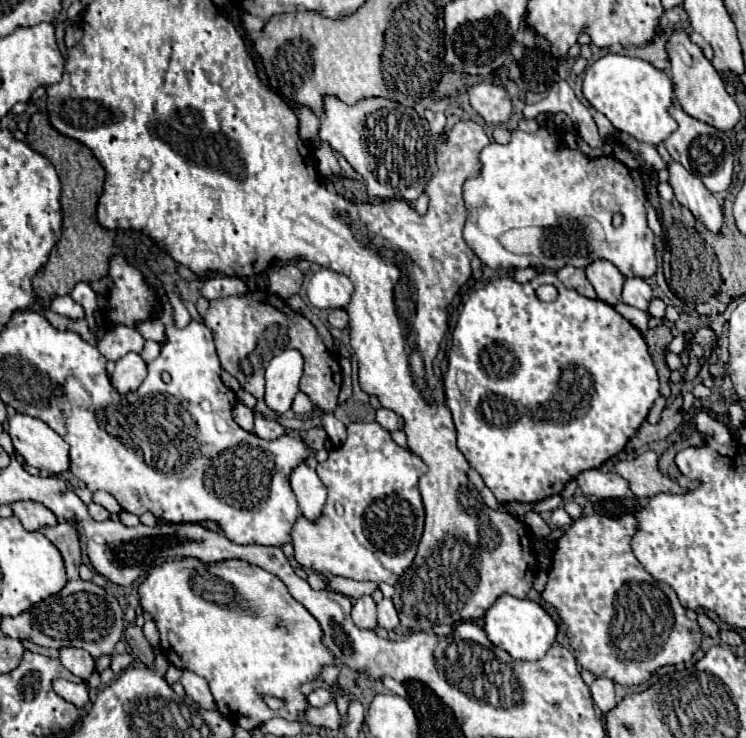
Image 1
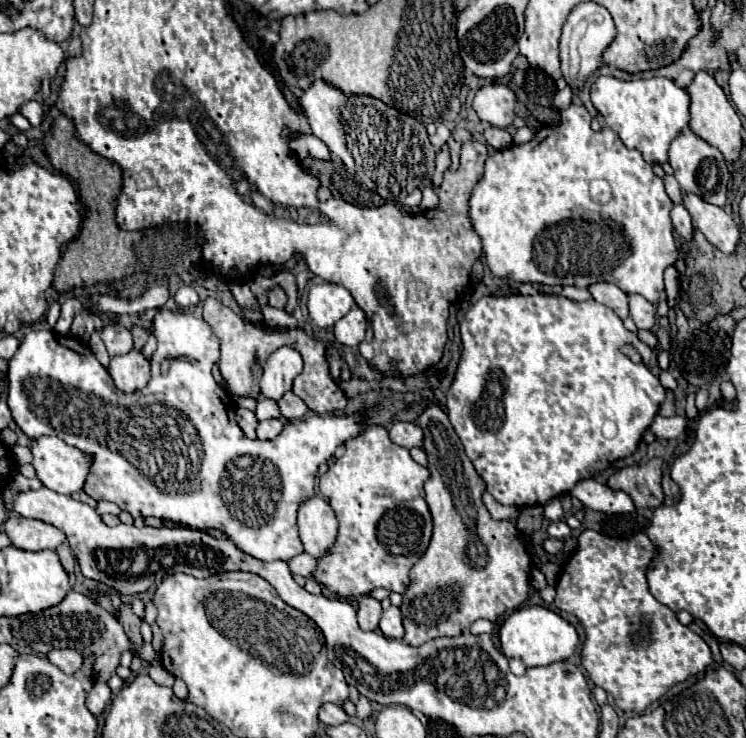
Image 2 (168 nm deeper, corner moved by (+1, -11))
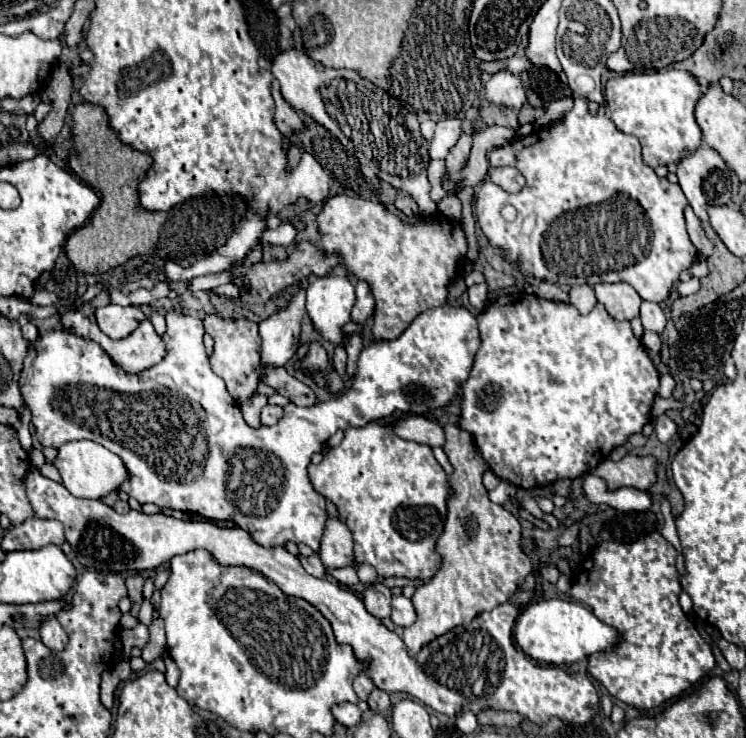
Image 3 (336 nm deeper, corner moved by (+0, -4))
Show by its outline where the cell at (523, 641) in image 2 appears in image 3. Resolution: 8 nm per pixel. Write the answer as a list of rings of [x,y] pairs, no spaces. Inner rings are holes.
[[[535,599],[531,601],[515,621],[515,641],[523,649],[525,655],[539,663],[551,665],[567,665],[573,661],[581,661],[591,653],[611,649],[619,641],[619,633],[601,623],[593,613],[575,601],[563,599]]]

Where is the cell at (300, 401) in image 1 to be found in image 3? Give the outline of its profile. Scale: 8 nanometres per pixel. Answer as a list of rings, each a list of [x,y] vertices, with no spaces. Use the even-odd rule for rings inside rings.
[[[263,369],[263,381],[267,385],[271,385],[279,395],[287,397],[291,403],[299,405],[299,407],[309,407],[315,405],[315,393],[301,383],[299,379],[295,379],[293,375],[287,373],[287,369]]]

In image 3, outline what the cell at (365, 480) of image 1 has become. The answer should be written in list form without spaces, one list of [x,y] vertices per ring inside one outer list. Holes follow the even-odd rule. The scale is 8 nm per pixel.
[[[369,423],[361,429],[347,429],[345,431],[345,437],[341,441],[339,447],[331,449],[323,461],[319,465],[309,465],[309,477],[313,481],[313,487],[325,495],[329,501],[333,501],[337,505],[337,511],[339,511],[339,517],[343,517],[343,523],[347,523],[349,531],[353,533],[353,541],[355,541],[355,547],[353,547],[353,559],[355,563],[369,563],[377,569],[377,575],[379,577],[405,577],[405,579],[421,579],[421,581],[429,581],[433,577],[433,573],[437,573],[439,569],[439,563],[441,563],[441,557],[437,557],[435,553],[435,541],[437,537],[441,535],[443,531],[443,525],[445,525],[445,499],[449,497],[449,485],[447,485],[447,475],[445,471],[441,469],[441,465],[435,461],[433,453],[431,453],[431,447],[429,445],[421,445],[421,443],[415,443],[415,441],[403,441],[401,437],[397,437],[393,433],[393,429],[389,425],[379,425],[379,423]]]

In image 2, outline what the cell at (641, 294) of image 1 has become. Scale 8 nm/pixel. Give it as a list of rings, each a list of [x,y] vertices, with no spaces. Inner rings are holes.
[[[640,294],[630,296],[630,316],[638,330],[652,330],[656,324],[656,308]]]

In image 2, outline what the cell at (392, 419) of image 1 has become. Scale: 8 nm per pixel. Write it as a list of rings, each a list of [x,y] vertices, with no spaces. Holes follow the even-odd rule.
[[[394,422],[390,428],[390,440],[404,448],[422,448],[422,428],[414,422]]]

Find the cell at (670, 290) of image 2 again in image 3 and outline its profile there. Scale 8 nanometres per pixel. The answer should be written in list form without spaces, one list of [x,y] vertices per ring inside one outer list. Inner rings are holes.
[[[705,259],[696,260],[692,266],[680,274],[680,281],[687,281],[691,277],[703,278],[709,273],[709,268]]]

